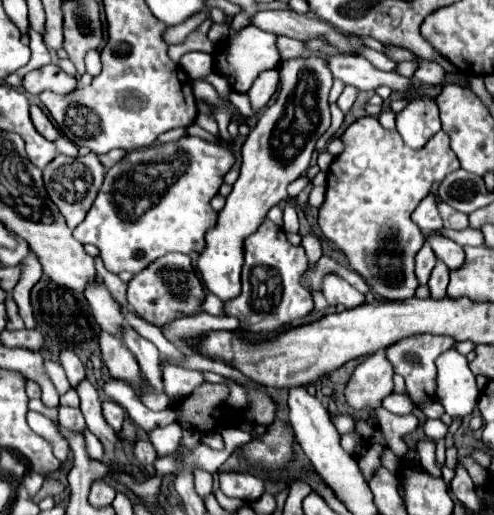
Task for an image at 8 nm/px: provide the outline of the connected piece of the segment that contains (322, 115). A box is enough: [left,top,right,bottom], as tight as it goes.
[196,40,334,302]

